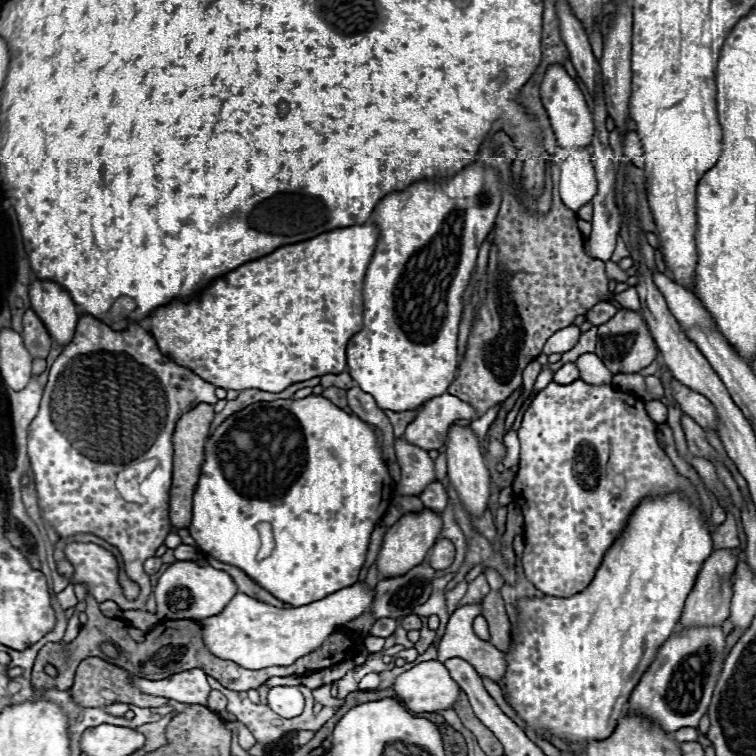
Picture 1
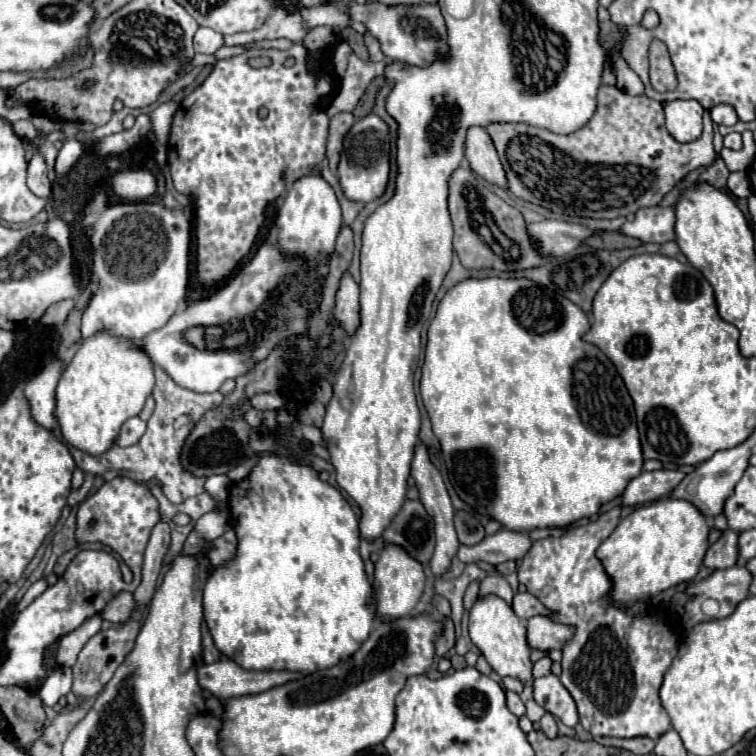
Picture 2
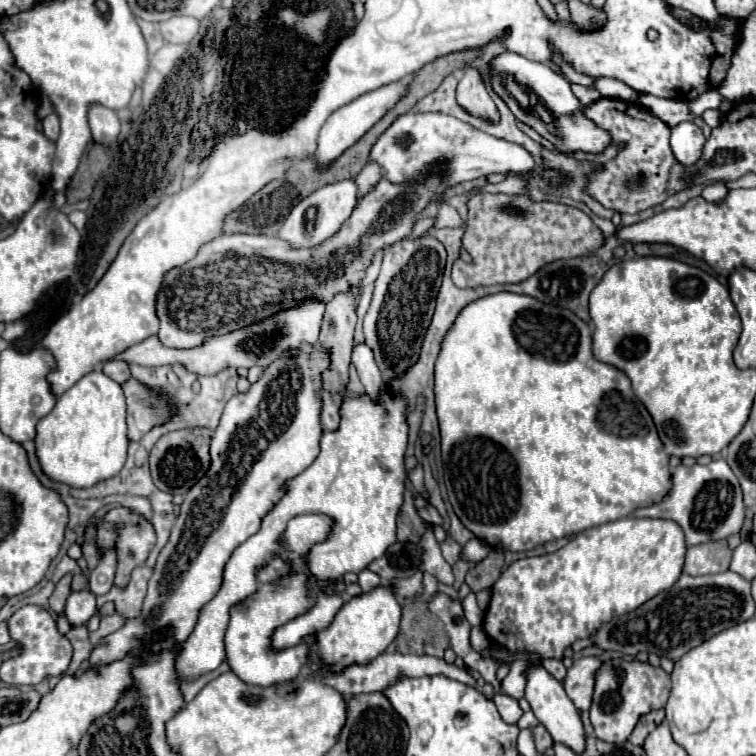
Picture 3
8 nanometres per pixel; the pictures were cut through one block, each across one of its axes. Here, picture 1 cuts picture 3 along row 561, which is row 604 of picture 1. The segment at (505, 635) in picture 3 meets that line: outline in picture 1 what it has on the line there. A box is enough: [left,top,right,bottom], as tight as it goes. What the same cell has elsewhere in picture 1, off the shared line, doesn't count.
[504,492,712,742]

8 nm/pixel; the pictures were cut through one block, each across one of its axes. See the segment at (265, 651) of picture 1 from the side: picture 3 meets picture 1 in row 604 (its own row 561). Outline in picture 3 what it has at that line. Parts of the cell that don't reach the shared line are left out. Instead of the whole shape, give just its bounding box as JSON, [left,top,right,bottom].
[176,388,406,682]

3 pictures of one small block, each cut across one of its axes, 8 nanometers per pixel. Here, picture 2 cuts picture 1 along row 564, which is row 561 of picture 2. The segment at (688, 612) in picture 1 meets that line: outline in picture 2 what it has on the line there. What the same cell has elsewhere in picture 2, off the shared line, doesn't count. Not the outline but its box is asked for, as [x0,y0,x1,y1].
[704,530,738,570]

